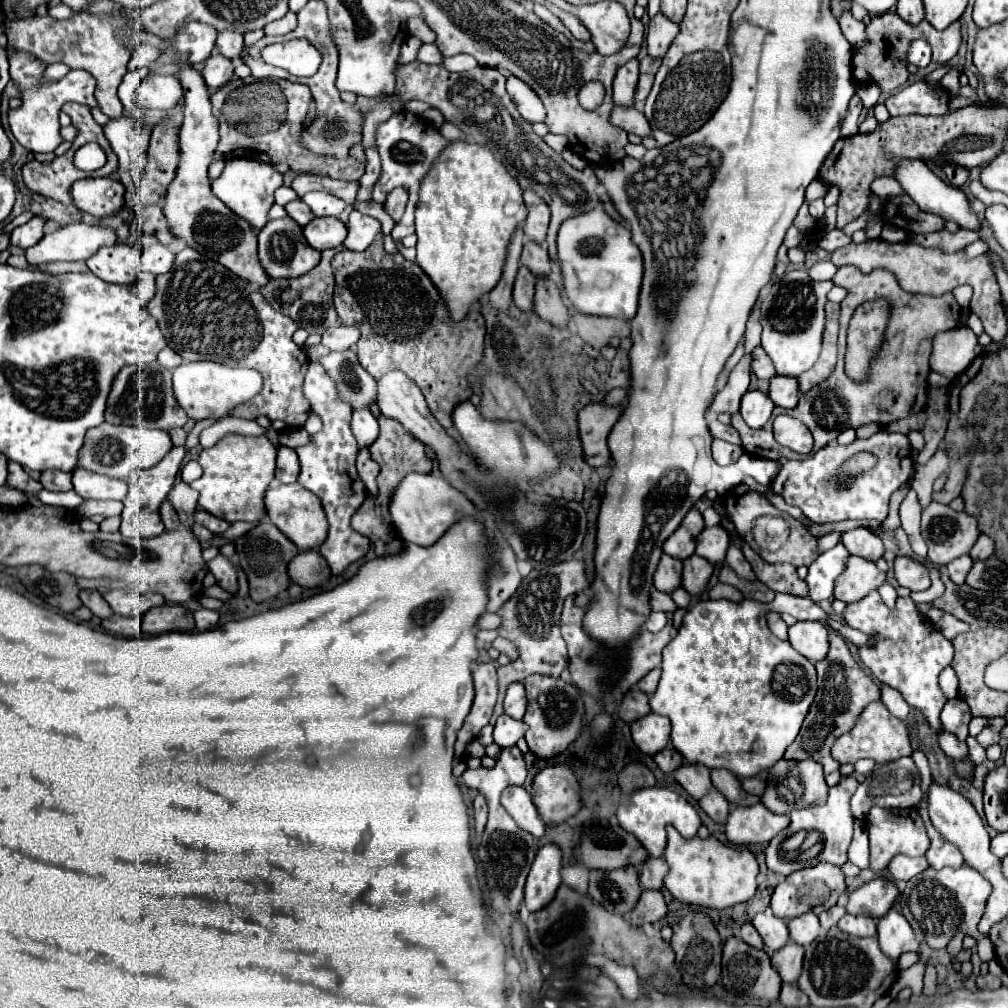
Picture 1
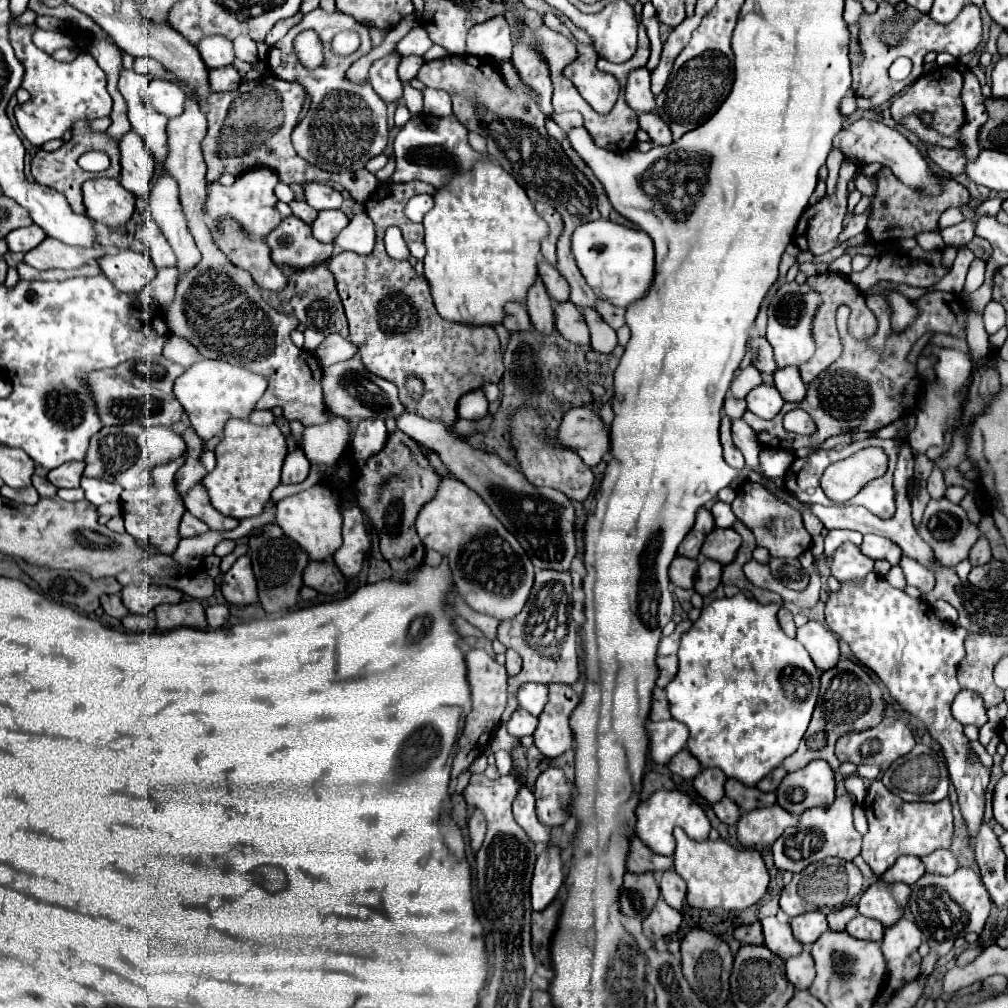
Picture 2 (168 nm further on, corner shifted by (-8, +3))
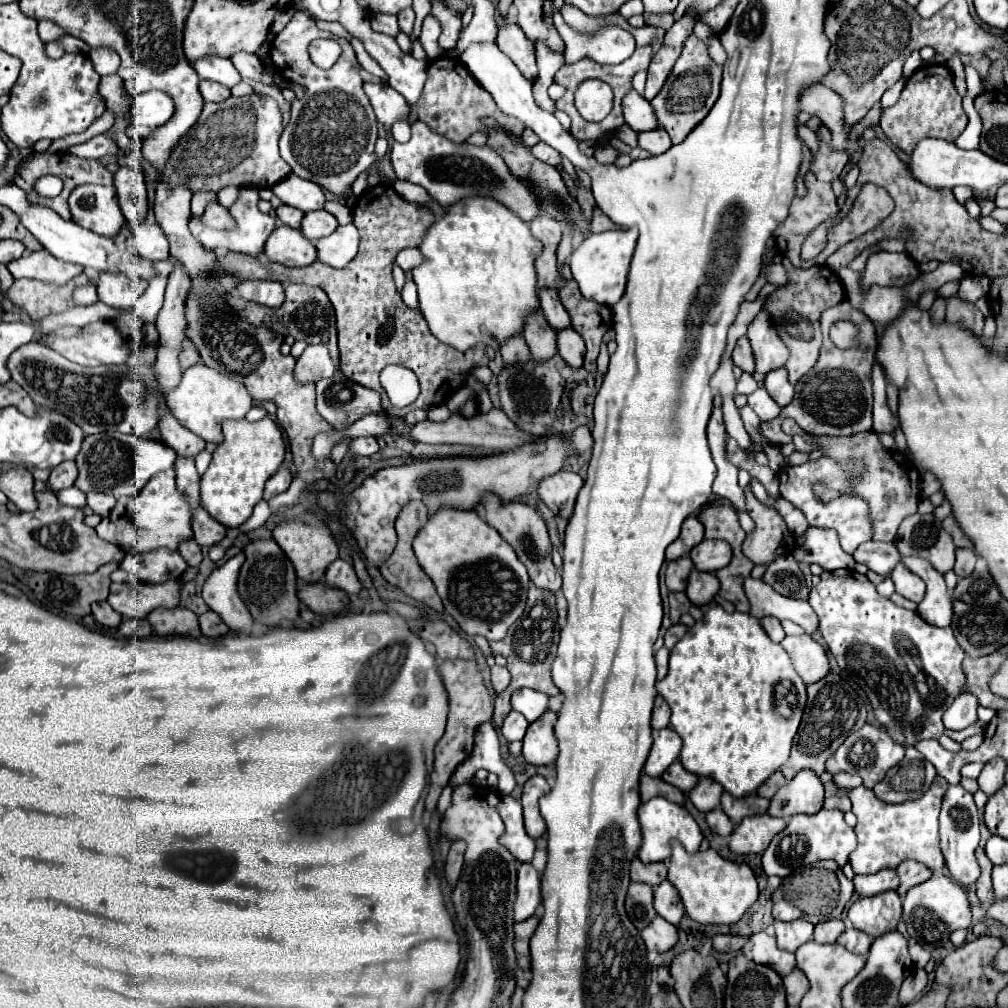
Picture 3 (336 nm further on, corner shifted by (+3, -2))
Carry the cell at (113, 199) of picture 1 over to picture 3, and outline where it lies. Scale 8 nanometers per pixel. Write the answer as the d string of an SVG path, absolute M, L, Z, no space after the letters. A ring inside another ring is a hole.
M79 185L69 197L73 221L97 235L115 237L125 225L113 185Z

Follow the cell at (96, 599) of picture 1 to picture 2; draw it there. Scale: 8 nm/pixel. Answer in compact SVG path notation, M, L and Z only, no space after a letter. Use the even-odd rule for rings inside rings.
M112 594L112 596L102 596L100 602L102 602L104 612L106 612L108 616L112 616L112 618L118 618L118 620L120 620L120 618L124 618L124 616L128 614L128 608L122 604L120 596L116 596L116 594Z

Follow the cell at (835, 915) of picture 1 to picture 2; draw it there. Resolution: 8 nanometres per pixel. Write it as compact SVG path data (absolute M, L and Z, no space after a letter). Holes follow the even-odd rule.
M846 906L846 908L838 910L838 912L830 912L830 914L828 914L828 926L830 926L830 930L834 930L834 932L842 932L842 930L846 928L846 924L848 924L854 916L858 916L858 910L856 910L854 906Z

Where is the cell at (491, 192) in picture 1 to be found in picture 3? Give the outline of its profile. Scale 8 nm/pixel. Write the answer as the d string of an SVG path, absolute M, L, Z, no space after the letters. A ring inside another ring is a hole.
M465 197L449 205L445 215L437 217L435 223L425 231L423 243L419 245L425 259L411 271L419 291L419 309L427 319L431 333L439 341L449 343L459 351L467 351L475 345L499 349L503 341L515 333L521 333L525 317L539 307L533 263L541 247L543 245L531 235L529 225L497 199Z

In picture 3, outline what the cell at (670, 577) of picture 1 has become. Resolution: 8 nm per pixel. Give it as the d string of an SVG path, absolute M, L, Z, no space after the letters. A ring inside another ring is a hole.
M689 557L669 561L667 571L665 571L665 583L667 583L669 591L685 591L691 569L693 569L693 561Z

